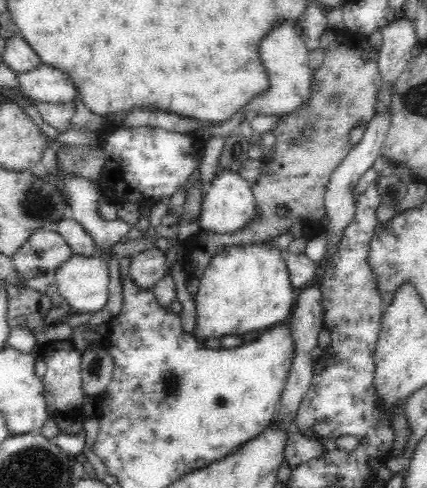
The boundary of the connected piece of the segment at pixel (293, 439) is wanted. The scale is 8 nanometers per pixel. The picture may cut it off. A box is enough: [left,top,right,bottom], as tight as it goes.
[284,428,327,468]

